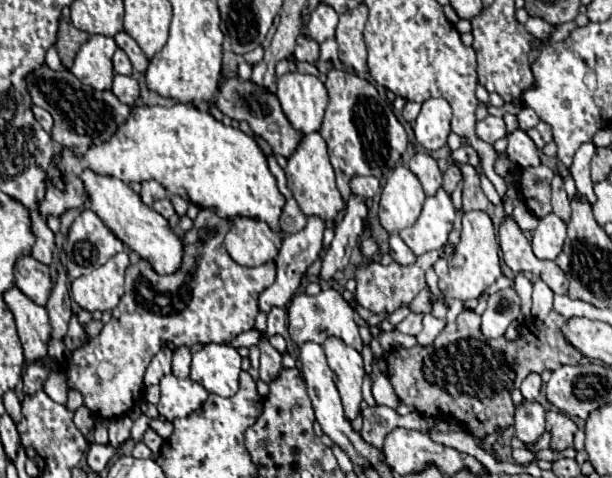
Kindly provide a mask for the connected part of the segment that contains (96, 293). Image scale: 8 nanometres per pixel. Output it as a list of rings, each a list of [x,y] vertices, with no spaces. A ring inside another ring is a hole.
[[[126,251],[110,257],[106,265],[72,281],[72,299],[86,311],[112,311],[122,297],[122,279],[128,265]]]

